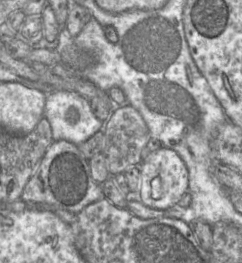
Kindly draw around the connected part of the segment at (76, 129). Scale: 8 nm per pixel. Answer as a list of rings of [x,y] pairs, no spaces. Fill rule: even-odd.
[[[52,91],[47,95],[44,117],[51,118],[54,125],[54,135],[61,134],[64,128],[63,140],[78,145],[89,139],[104,127],[92,112],[90,101],[76,92]]]

